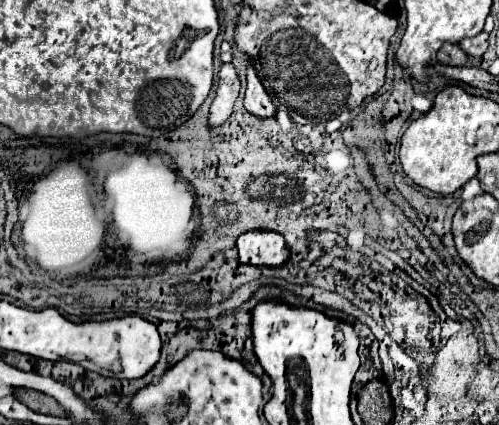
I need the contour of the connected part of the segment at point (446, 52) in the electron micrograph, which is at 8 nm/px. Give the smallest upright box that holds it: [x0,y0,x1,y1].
[436,44,468,66]

